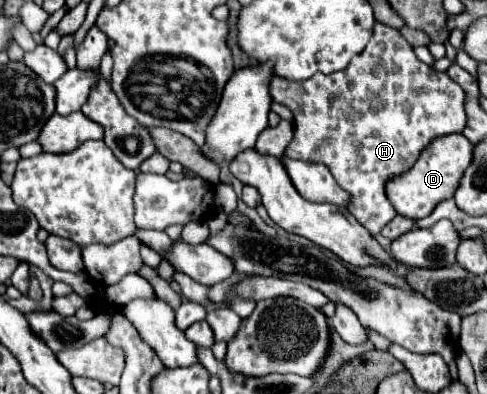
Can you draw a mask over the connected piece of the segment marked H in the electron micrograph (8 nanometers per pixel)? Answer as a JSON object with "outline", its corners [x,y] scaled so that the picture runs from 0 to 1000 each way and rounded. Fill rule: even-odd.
{"outline":[[[772,58],[756,119],[727,145],[710,175],[678,190],[649,185],[620,211],[563,195],[554,206],[554,246],[559,256],[587,266],[604,292],[604,353],[595,358],[587,393],[595,404],[665,414],[690,464],[719,495],[719,520],[710,520],[710,530],[764,596],[780,591],[780,581],[813,551],[813,536],[789,490],[789,464],[809,444],[834,439],[891,348],[949,338],[957,322],[953,231],[924,206],[916,185],[891,180],[883,165],[858,155],[838,104],[813,74],[784,58]]]}

